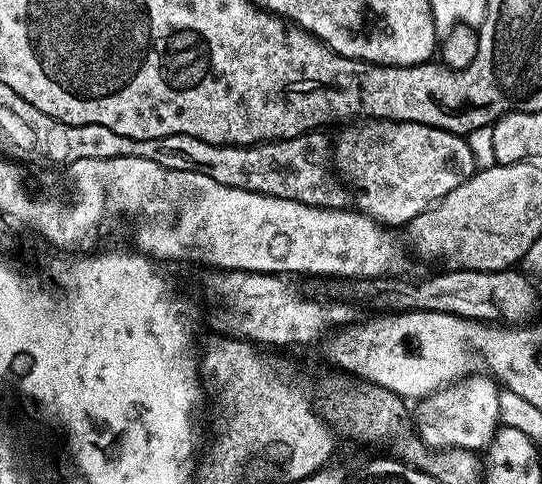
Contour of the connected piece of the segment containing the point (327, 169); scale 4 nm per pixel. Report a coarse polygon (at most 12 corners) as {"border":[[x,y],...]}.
{"border":[[316,129],[233,147],[188,135],[139,147],[165,169],[343,209],[333,139]]}

